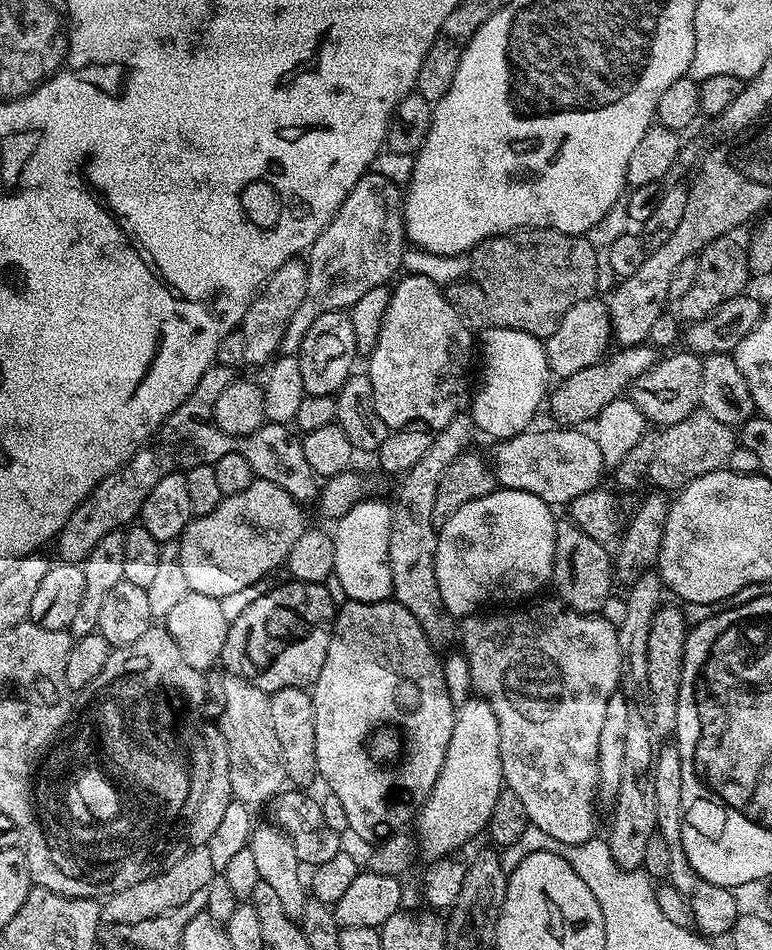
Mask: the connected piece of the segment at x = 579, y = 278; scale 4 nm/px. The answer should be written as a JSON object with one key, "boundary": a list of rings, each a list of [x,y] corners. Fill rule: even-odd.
{"boundary":[[[526,228],[508,232],[504,236],[491,236],[472,249],[470,278],[482,286],[486,298],[488,324],[497,328],[513,328],[529,332],[531,336],[546,338],[554,334],[558,322],[574,306],[574,302],[593,299],[597,295],[596,279],[602,272],[602,260],[596,257],[596,248],[587,235],[571,236],[555,232],[553,228]]]}

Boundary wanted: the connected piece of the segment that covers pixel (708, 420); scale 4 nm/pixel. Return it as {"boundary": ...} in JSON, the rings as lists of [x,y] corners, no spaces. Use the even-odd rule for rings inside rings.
{"boundary":[[[703,410],[690,413],[682,422],[667,425],[663,432],[656,446],[654,462],[650,462],[648,480],[668,494],[694,482],[694,478],[702,478],[702,474],[721,471],[738,446],[733,429]]]}

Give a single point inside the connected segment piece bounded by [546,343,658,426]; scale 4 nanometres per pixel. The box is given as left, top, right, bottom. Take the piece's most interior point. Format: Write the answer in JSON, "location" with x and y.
{"location":[580,397]}

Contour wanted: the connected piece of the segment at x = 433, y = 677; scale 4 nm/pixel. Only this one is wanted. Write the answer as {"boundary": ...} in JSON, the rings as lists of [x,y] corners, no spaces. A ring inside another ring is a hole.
{"boundary":[[[389,598],[378,602],[358,602],[345,599],[336,610],[336,621],[332,627],[330,650],[326,650],[326,662],[322,662],[322,671],[316,681],[310,686],[312,701],[314,702],[314,754],[316,755],[316,770],[319,779],[328,783],[327,791],[342,802],[346,810],[348,832],[356,835],[360,840],[379,842],[386,836],[393,836],[396,832],[407,829],[413,823],[418,811],[417,806],[423,804],[424,797],[430,794],[438,774],[442,770],[442,762],[446,762],[446,746],[450,746],[450,734],[454,734],[457,705],[450,698],[446,690],[446,678],[441,657],[436,657],[437,649],[432,641],[426,638],[422,626],[406,610],[406,606],[396,603]]]}

